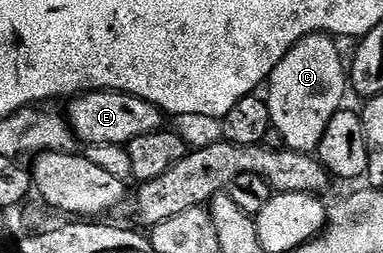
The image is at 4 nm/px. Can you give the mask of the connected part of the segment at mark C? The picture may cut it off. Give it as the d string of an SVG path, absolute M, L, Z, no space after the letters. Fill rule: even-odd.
M321 32L308 34L290 47L270 71L268 85L265 87L267 90L264 90L266 107L270 113L273 133L278 133L282 137L281 145L287 150L317 151L318 140L324 132L328 120L343 105L342 86L344 90L348 78L344 73L344 58L338 55L337 44L339 45L329 34Z

